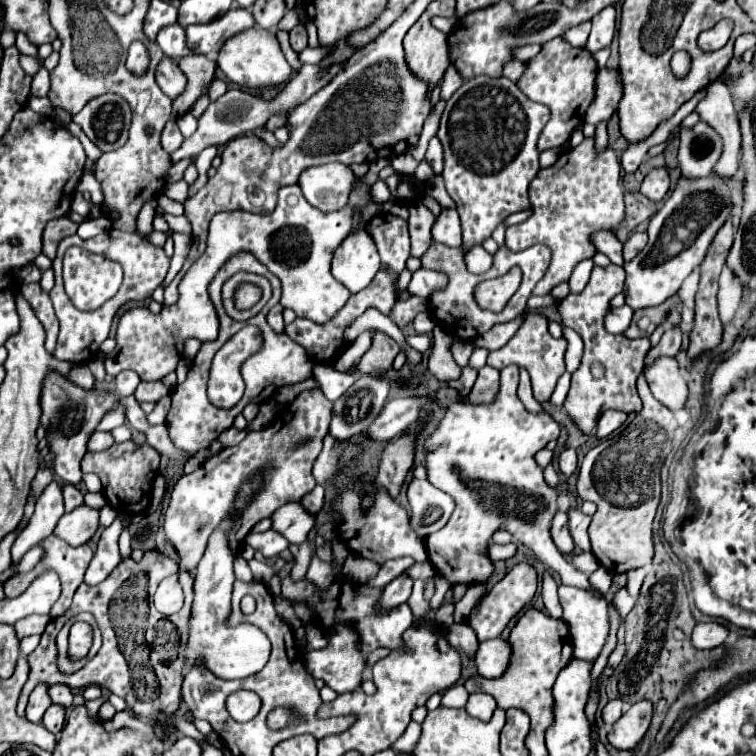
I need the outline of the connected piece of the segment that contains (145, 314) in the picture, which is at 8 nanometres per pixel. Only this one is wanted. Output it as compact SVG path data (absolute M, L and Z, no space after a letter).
M299 184L283 186L279 190L279 202L277 202L277 208L273 210L273 214L261 216L261 214L241 212L241 210L215 214L209 224L207 248L205 248L203 256L199 260L195 260L195 264L187 270L187 274L183 276L183 280L179 284L179 302L173 306L163 306L161 314L153 314L147 308L131 308L129 312L125 312L121 316L119 326L117 326L117 348L111 354L107 354L107 358L105 358L107 374L117 376L121 370L135 370L143 380L161 380L169 372L175 372L177 362L183 358L183 342L187 338L193 336L193 338L199 338L201 342L215 340L219 334L219 318L209 300L207 284L213 280L213 276L223 266L227 256L233 256L239 250L253 252L255 258L259 262L263 262L281 280L281 284L283 284L281 306L283 308L291 308L299 318L307 318L315 324L325 324L327 320L333 320L335 312L339 312L339 308L343 308L343 304L351 296L349 290L343 284L339 284L331 274L333 252L351 232L351 216L353 216L353 210L349 206L345 206L343 210L337 210L337 212L321 212L321 210L313 208L311 204L307 204Z

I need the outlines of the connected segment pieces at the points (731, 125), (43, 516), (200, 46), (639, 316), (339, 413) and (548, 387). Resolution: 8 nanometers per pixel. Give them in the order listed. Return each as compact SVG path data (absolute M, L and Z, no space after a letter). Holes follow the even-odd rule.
M715 82L707 86L707 96L697 104L695 112L699 114L701 122L711 124L715 132L719 132L723 140L723 156L719 164L715 164L713 174L721 178L735 178L739 162L739 146L741 146L741 130L739 122L735 120L735 110L731 102L731 92L723 82Z
M53 480L51 484L47 484L47 488L41 492L39 500L35 502L35 512L33 518L29 520L29 524L25 526L25 530L17 536L13 548L11 548L11 556L13 562L19 562L21 556L33 548L35 544L39 544L43 538L53 534L53 528L57 526L59 518L63 516L63 494L61 494L61 484L57 480Z
M233 6L227 14L219 16L219 20L213 20L209 24L193 24L187 26L187 46L193 54L205 54L211 56L219 52L223 42L237 32L243 32L247 28L255 26L255 20L249 10Z
M609 264L605 268L595 266L593 272L591 272L591 280L585 286L585 290L581 294L569 294L567 298L563 298L559 302L559 312L561 312L563 324L573 328L585 342L585 352L583 352L581 366L577 368L577 372L573 372L571 390L569 390L569 394L563 402L565 412L569 414L569 418L575 422L575 426L585 436L593 436L593 430L595 430L595 424L597 424L599 416L609 408L621 410L621 412L627 412L627 414L639 412L641 398L637 396L635 382L637 382L637 378L643 370L645 354L651 348L649 336L665 320L669 308L673 304L677 304L677 296L673 296L671 300L667 300L659 308L637 310L633 314L631 326L623 332L623 336L609 334L603 328L603 318L609 312L609 300L615 294L623 292L623 282L625 282L625 272L623 272L621 266L615 266L615 264ZM629 338L637 338L637 340L629 340Z
M361 376L333 406L331 436L347 440L359 436L379 416L389 394L389 378Z
M525 312L523 314L523 324L519 326L519 330L515 332L515 336L499 350L491 352L489 358L487 358L487 364L497 368L497 370L503 370L505 366L509 364L517 364L521 368L525 368L531 376L531 384L533 384L533 396L537 402L547 402L555 390L555 384L559 380L559 376L565 372L565 362L563 362L563 356L565 356L565 348L567 348L567 342L563 338L553 338L547 330L547 324L549 320L543 316L543 314L531 314L531 312Z

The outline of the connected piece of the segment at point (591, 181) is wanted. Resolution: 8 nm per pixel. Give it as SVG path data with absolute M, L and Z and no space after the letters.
M587 138L581 146L561 154L553 166L539 170L529 186L529 200L533 206L533 216L523 224L507 228L505 246L519 252L533 244L545 244L551 250L549 270L533 290L533 296L543 296L557 284L567 282L573 268L581 260L593 258L595 250L589 242L589 234L601 228L615 232L617 224L625 218L621 164L611 148L597 156L595 140Z

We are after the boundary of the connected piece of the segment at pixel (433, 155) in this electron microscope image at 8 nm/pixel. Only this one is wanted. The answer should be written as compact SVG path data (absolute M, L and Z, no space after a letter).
M437 136L431 138L427 154L425 154L425 160L429 162L436 175L440 175L443 172L443 148L441 148L441 142L439 142Z

